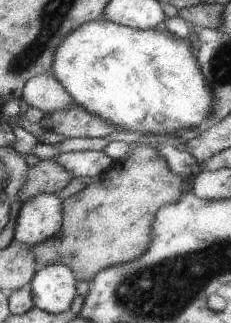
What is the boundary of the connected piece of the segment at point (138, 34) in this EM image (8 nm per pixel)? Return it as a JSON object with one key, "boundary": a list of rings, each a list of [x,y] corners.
{"boundary":[[[101,17],[101,20],[95,22],[85,22],[59,44],[55,50],[52,72],[74,100],[91,114],[97,114],[127,132],[169,135],[174,138],[178,131],[197,129],[203,120],[213,118],[211,112],[215,104],[215,92],[203,74],[198,52],[194,49],[187,39],[175,36],[163,25],[141,30],[121,26]]]}

